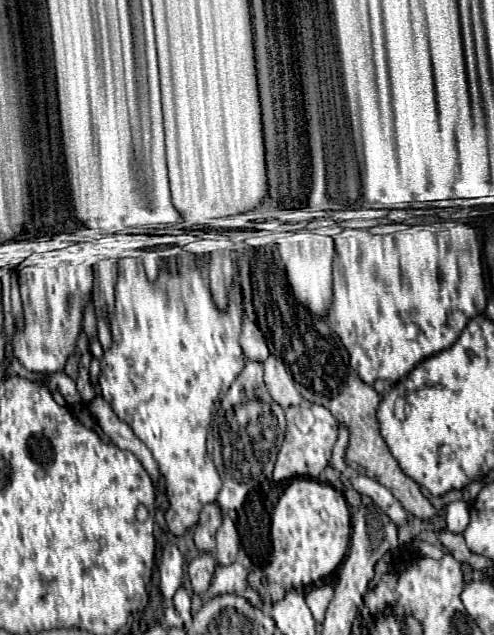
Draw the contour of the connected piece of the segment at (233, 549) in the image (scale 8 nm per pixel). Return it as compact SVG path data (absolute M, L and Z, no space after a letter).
M223 516L223 524L217 530L217 562L233 564L239 550L239 534L231 516Z

